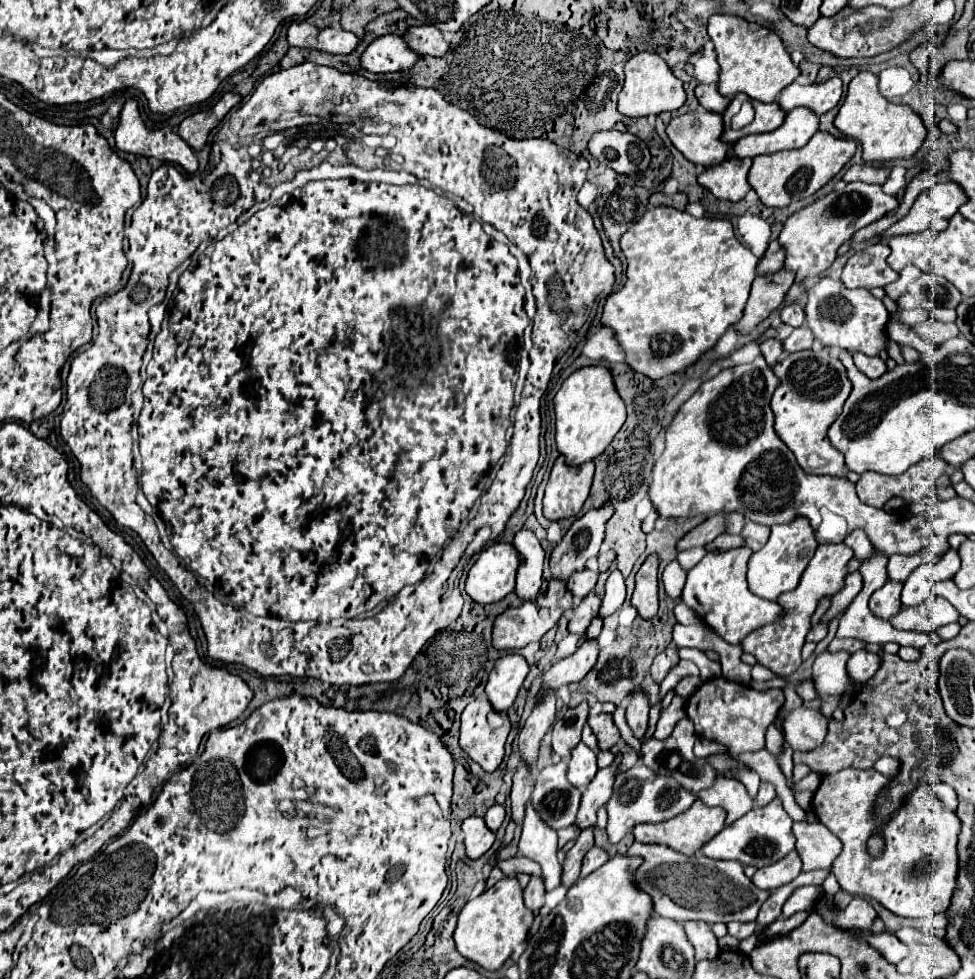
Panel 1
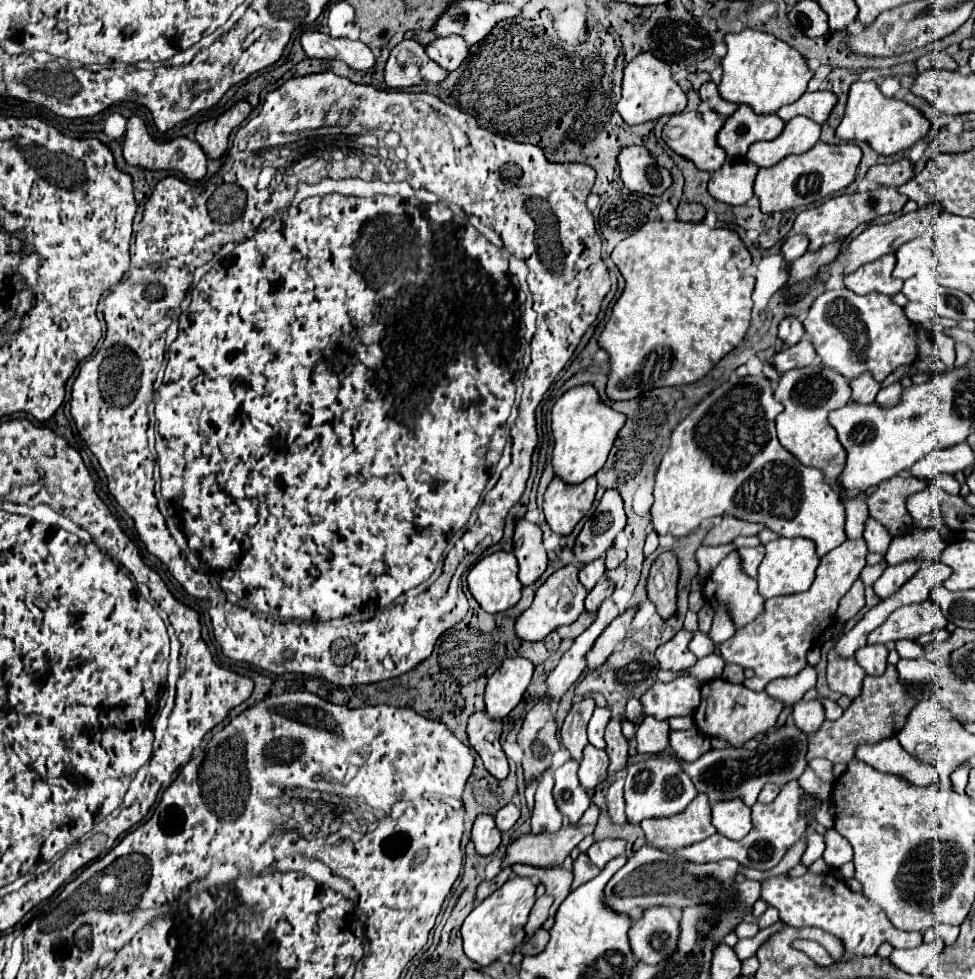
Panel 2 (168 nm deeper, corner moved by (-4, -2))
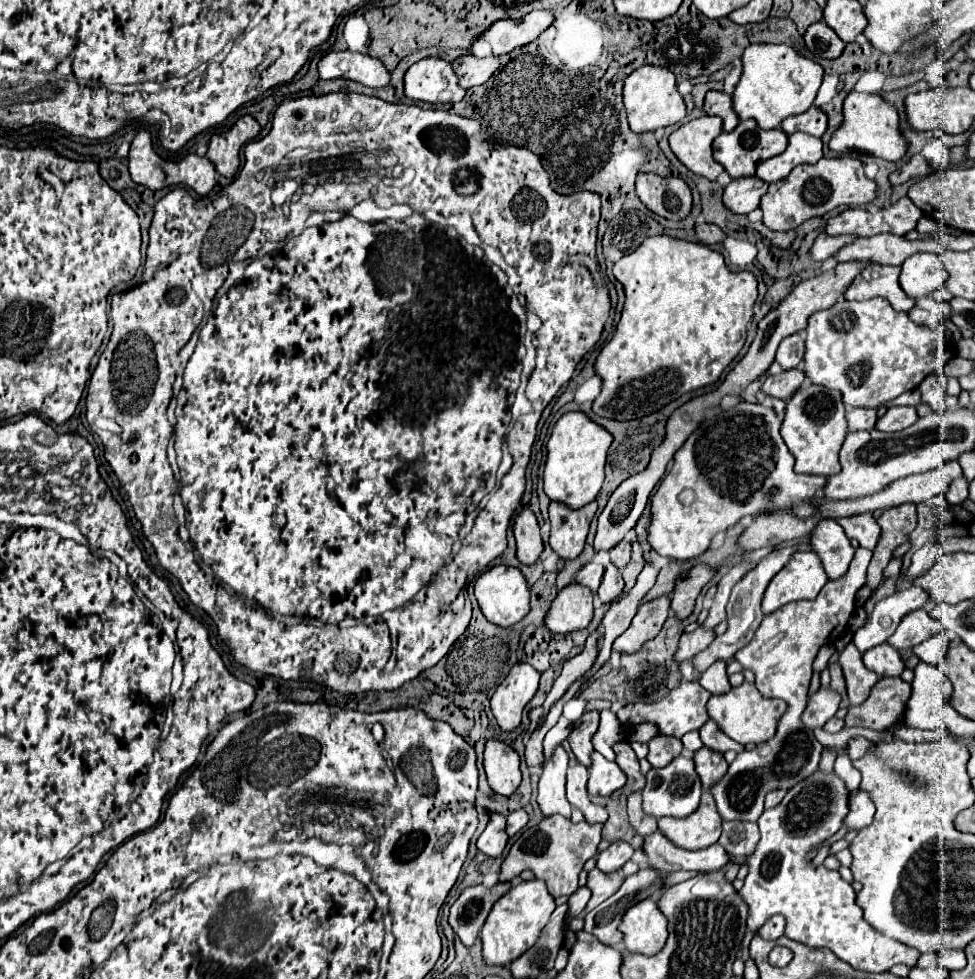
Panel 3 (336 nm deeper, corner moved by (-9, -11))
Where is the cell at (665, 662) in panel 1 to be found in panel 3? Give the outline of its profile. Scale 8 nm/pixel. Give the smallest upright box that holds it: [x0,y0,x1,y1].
[676,626,716,662]

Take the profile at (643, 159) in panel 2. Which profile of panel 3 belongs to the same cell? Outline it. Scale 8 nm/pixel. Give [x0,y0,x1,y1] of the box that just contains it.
[636,174,692,220]

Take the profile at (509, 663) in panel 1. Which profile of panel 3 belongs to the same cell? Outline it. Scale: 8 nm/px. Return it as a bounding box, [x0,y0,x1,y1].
[492,662,540,732]

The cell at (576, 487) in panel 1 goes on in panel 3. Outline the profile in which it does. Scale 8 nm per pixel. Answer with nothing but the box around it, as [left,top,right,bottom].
[550,502,596,560]

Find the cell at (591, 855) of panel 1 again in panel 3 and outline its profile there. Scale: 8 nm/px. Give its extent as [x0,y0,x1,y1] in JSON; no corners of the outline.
[598,842,634,872]

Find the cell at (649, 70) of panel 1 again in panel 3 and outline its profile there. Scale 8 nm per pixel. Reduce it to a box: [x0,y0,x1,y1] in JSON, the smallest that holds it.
[624,66,686,134]

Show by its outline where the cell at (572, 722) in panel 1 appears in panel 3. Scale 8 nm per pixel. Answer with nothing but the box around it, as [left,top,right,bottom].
[570,712,598,766]

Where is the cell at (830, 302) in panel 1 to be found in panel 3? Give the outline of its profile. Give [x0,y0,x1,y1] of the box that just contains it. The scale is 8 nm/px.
[806,298,956,408]

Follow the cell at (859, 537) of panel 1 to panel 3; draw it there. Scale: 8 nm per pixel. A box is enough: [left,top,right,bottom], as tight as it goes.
[780,384,846,476]

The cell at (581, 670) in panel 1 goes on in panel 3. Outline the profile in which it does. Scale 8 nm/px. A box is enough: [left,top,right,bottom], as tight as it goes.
[614,596,670,652]

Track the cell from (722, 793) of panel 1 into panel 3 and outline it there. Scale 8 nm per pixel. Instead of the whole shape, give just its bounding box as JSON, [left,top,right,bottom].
[718,822,760,862]

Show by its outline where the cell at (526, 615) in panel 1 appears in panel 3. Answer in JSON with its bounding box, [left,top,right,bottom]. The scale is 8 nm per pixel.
[546,584,592,634]

